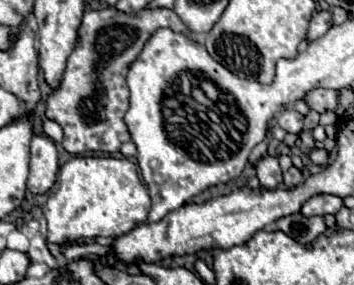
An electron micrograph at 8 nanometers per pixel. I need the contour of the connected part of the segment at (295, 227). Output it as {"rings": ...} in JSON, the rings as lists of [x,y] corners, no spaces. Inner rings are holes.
{"rings":[[[293,214],[293,216],[285,216],[281,220],[275,222],[277,230],[285,232],[287,236],[291,236],[293,240],[301,242],[301,244],[309,244],[313,242],[319,234],[325,232],[325,222],[323,216],[311,216],[305,218],[301,214]]]}

